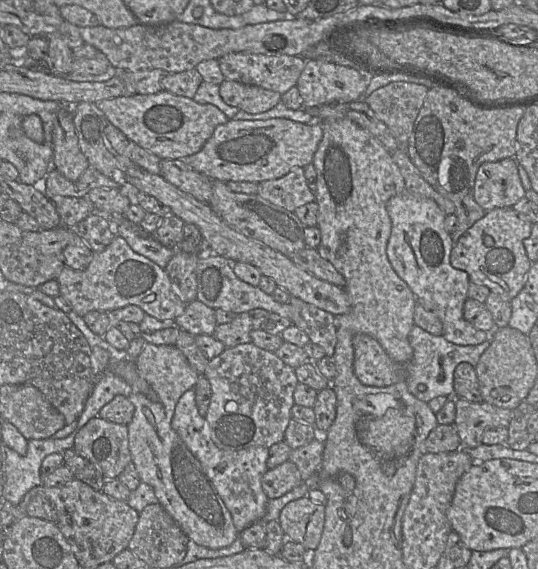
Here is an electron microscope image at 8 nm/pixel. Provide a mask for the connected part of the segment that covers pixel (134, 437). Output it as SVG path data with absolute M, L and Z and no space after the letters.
M147 343L135 363L142 377L158 396L157 401L152 401L140 393L131 392L128 395L134 405L132 420L127 425L128 445L140 480L154 489L159 504L189 539L210 549L230 546L239 536L232 515L199 460L171 426L179 398L196 385L201 374L190 366L182 352L174 345Z

